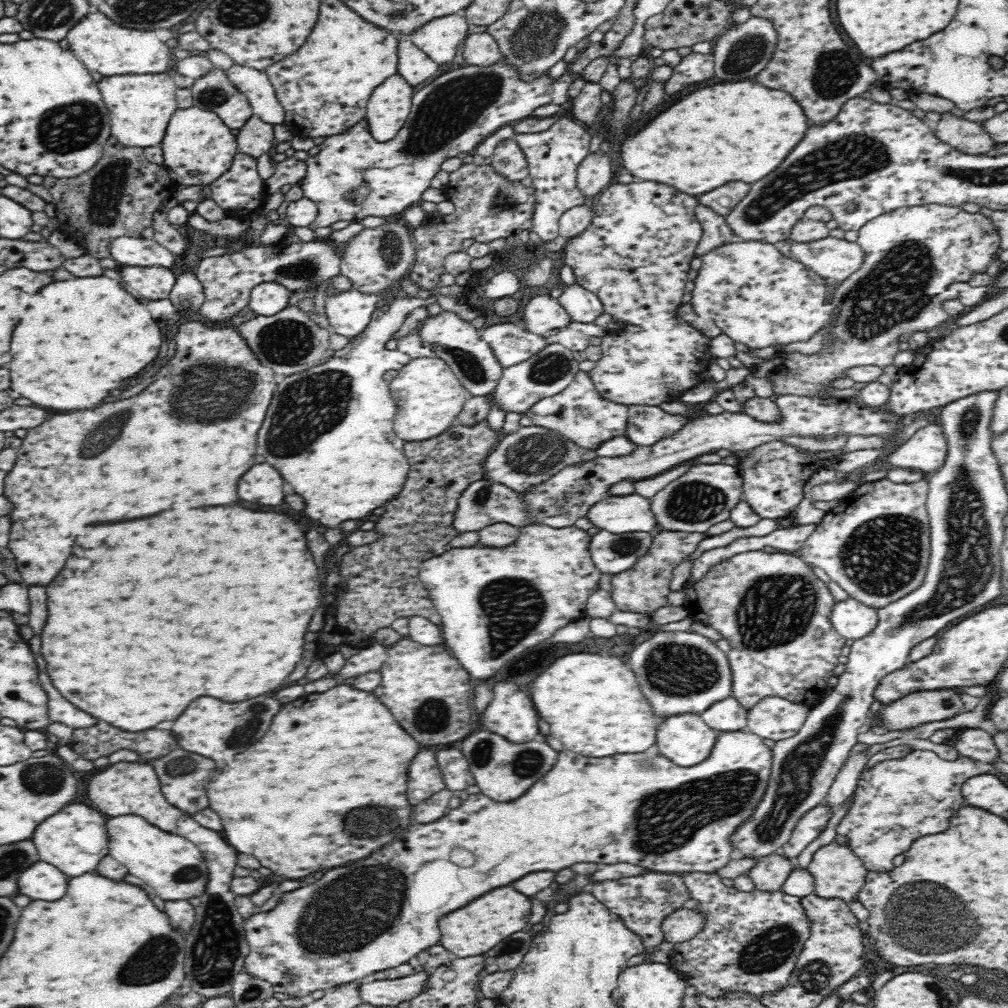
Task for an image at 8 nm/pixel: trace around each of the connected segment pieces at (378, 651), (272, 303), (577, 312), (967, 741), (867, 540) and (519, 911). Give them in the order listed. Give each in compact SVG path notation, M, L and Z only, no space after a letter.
M376 641L369 645L363 645L358 654L347 658L346 664L334 674L340 679L345 679L356 678L374 670L379 671L380 667L386 662L386 650L387 647L380 645Z
M261 282L250 296L250 310L262 316L272 316L288 307L291 290L279 282Z
M577 283L562 285L562 294L557 302L576 322L593 322L605 312L598 296Z
M960 730L949 744L962 756L976 762L996 764L1001 761L1000 751L994 743L993 736L984 730Z
M884 474L870 477L826 513L814 532L808 536L804 546L794 554L798 554L809 565L822 568L853 599L875 609L884 608L890 602L916 590L926 574L931 548L931 540L928 540L928 514L924 506L928 491L927 479L902 484L888 480Z
M512 886L490 890L490 894L484 894L482 898L476 898L468 906L454 910L446 918L442 918L440 944L458 957L482 955L486 950L494 948L506 936L524 931L524 928L530 925L528 922L530 912L532 912L532 900L514 890Z

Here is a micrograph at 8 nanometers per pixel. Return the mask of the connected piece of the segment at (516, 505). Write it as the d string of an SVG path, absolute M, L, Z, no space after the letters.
M482 478L468 485L468 488L458 498L457 510L452 527L456 529L456 534L467 532L478 532L490 524L506 522L514 526L523 527L528 525L529 514L524 509L522 499L518 497L518 492L504 486L503 484Z

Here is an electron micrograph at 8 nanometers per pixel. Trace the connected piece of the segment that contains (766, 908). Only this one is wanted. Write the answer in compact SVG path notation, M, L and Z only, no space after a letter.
M683 873L682 880L690 898L698 901L692 911L700 911L704 917L702 930L684 942L678 942L673 952L674 967L682 974L686 982L695 986L698 992L706 996L720 996L736 991L749 992L756 998L766 992L781 990L787 986L794 972L800 951L810 936L810 921L802 909L797 896L790 896L782 890L758 890L742 892L736 887L722 883L718 873Z

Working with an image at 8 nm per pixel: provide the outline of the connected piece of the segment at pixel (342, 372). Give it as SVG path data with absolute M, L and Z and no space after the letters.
M400 296L385 299L386 306L372 313L368 326L358 336L350 338L346 346L325 363L278 380L274 400L271 400L266 420L258 432L258 454L262 454L266 462L284 476L294 492L304 498L306 516L326 526L338 526L344 520L368 516L374 508L392 500L402 490L408 476L410 463L402 452L404 442L396 438L396 434L388 434L394 430L392 420L396 407L389 382L384 379L388 370L400 370L412 358L391 353L386 349L386 343L395 336L412 311L420 306L427 308L436 300Z

